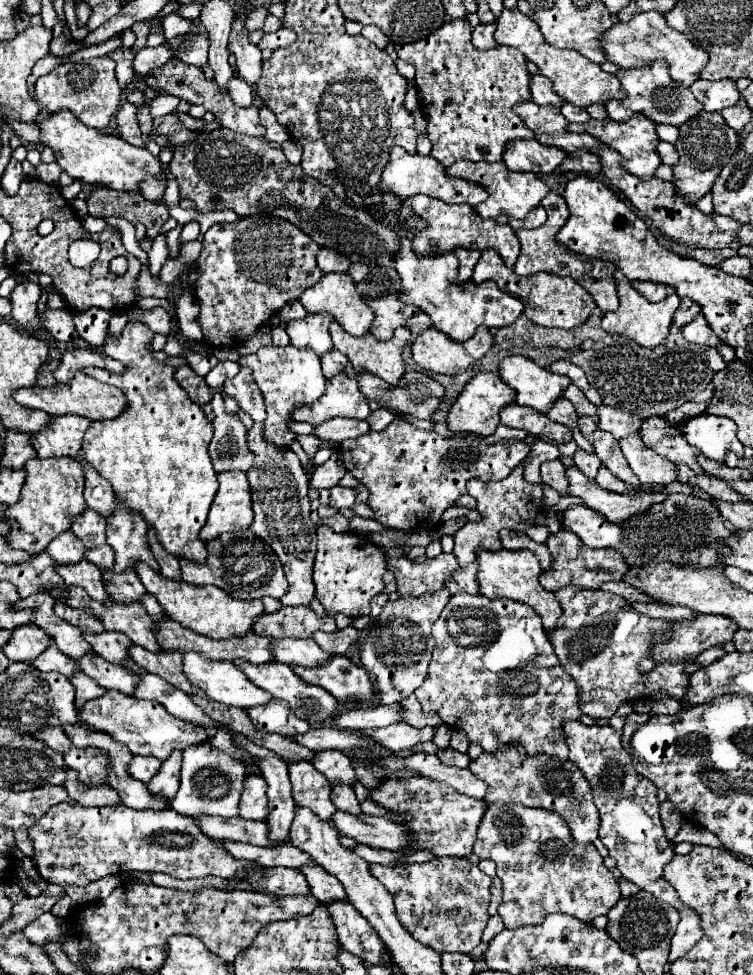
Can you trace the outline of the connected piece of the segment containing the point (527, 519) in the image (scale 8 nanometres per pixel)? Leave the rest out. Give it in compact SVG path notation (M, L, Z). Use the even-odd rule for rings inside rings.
M516 467L516 471L512 471L512 475L508 475L506 479L502 479L500 483L484 483L484 481L468 481L468 495L472 495L478 501L478 513L482 515L482 521L474 523L468 521L460 531L456 531L454 535L454 555L460 563L460 567L466 567L470 563L476 561L474 549L476 547L484 547L490 551L498 551L500 547L500 537L498 531L508 527L512 531L526 531L526 527L534 525L532 521L542 515L544 509L544 499L542 499L542 487L544 485L530 485L524 481L522 477L522 469L524 467Z

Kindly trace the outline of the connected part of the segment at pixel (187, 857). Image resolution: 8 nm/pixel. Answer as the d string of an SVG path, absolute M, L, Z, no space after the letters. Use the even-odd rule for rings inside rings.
M60 803L48 809L48 813L30 827L30 841L34 845L34 863L42 879L54 885L78 885L84 887L92 881L98 881L106 875L116 875L120 871L148 871L148 873L166 873L176 879L196 879L206 875L218 875L232 879L238 871L254 869L256 863L232 859L226 851L220 851L220 845L204 835L192 817L180 815L174 809L130 809L122 803L110 807L82 807L78 803Z

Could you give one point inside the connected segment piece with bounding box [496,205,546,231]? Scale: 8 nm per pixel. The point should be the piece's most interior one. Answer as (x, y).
(536, 217)

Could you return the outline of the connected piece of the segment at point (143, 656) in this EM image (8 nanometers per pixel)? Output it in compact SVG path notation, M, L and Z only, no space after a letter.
M132 645L128 649L130 657L140 665L144 667L146 671L152 671L154 675L160 675L162 679L166 679L168 683L172 683L174 687L186 691L188 695L198 695L198 689L192 687L186 679L186 675L182 673L180 669L180 663L182 663L182 653L176 651L176 649L170 649L170 651L158 651L158 653L152 653L144 647L138 647L138 645Z

